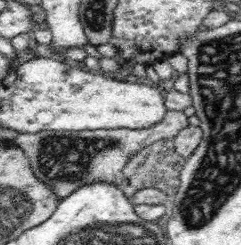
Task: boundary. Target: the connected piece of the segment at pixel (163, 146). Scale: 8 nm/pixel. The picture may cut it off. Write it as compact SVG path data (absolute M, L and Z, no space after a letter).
M162 139L135 152L123 168L120 184L128 201L142 188L154 187L173 196L180 186L180 174L186 157L175 149L174 139Z

